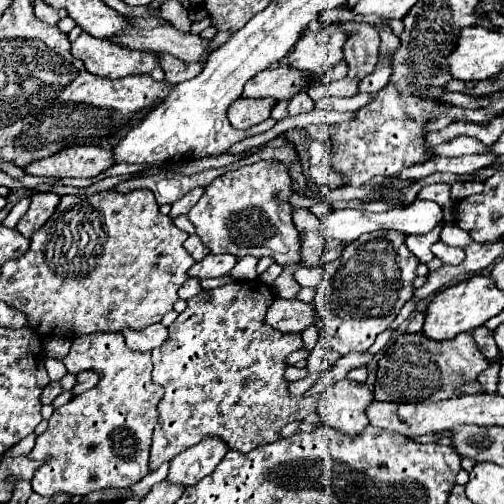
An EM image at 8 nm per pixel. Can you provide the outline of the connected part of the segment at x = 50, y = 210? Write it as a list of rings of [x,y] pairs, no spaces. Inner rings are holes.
[[[38,192],[32,196],[32,204],[30,210],[22,216],[22,220],[18,222],[18,232],[26,238],[30,238],[36,230],[40,230],[48,218],[54,214],[54,208],[58,206],[60,198],[56,194],[50,192]]]

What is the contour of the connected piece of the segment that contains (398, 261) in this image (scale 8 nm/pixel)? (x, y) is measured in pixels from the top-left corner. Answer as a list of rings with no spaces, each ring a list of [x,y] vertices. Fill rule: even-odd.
[[[398,230],[362,234],[358,240],[346,244],[342,256],[326,264],[326,278],[320,282],[314,296],[314,306],[326,326],[326,342],[342,356],[348,352],[368,350],[374,344],[374,338],[394,322],[404,302],[414,296],[412,282],[416,278],[418,264],[418,258],[406,248],[406,234],[398,234]]]

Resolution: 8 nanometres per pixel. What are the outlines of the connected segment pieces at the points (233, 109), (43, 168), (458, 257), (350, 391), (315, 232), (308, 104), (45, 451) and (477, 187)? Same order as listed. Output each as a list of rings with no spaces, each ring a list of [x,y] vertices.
[[[238,98],[228,110],[228,120],[234,128],[246,130],[254,124],[264,122],[270,116],[270,110],[274,108],[274,104],[276,104],[274,98],[258,98],[258,100]]]
[[[70,146],[42,162],[32,162],[24,170],[32,176],[72,176],[92,178],[112,166],[112,150],[102,146]]]
[[[436,242],[432,246],[432,252],[436,258],[440,258],[444,264],[460,264],[464,260],[464,252],[460,248],[454,248],[454,246],[448,246],[444,242]]]
[[[344,378],[322,394],[318,414],[334,430],[346,436],[358,436],[370,424],[366,418],[366,406],[370,402],[374,402],[374,394],[364,384]]]
[[[308,208],[294,210],[294,224],[302,240],[302,264],[304,266],[322,266],[320,256],[324,252],[324,234],[320,230],[320,220]]]
[[[304,92],[304,94],[296,94],[290,104],[288,104],[288,112],[290,116],[296,116],[296,114],[302,114],[302,112],[310,112],[314,108],[314,100]]]
[[[88,334],[82,338],[74,338],[72,348],[64,358],[64,366],[70,374],[78,374],[82,370],[94,370],[98,372],[100,382],[92,390],[74,396],[66,406],[56,408],[48,420],[48,430],[36,438],[36,446],[30,452],[30,458],[34,460],[50,458],[50,466],[42,466],[34,472],[32,480],[34,492],[42,496],[54,496],[60,492],[72,496],[84,496],[92,490],[134,486],[148,474],[150,442],[158,420],[156,404],[164,394],[162,386],[152,382],[150,352],[132,352],[126,346],[122,334]]]
[[[472,180],[470,182],[456,182],[456,184],[452,184],[452,198],[462,200],[462,198],[478,194],[482,190],[484,190],[482,182],[472,182]]]

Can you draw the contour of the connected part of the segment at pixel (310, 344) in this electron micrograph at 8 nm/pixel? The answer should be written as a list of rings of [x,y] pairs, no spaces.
[[[308,326],[304,332],[302,332],[302,340],[304,340],[304,348],[312,350],[318,342],[318,328],[316,326]]]

